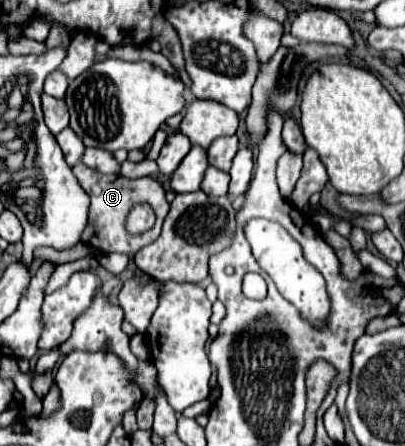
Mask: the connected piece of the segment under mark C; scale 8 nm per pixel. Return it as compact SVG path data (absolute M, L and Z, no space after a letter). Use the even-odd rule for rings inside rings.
M77 163L73 167L75 177L79 179L81 187L91 195L91 213L89 213L89 225L83 233L83 243L101 251L101 253L125 253L125 255L135 255L141 247L153 243L159 233L163 219L169 211L169 203L165 199L165 189L153 179L153 177L141 177L141 179L127 179L123 175L103 175L95 169L89 169L83 163ZM137 203L147 203L155 211L155 225L147 233L141 235L131 235L125 229L125 219L127 213L133 209Z

